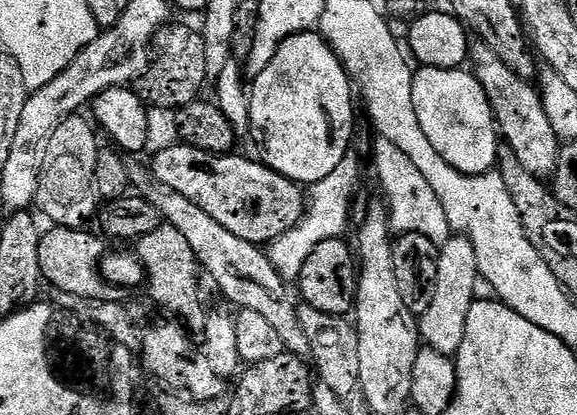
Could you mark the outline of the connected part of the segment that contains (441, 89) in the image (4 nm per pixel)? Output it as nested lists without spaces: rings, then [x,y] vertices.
[[[428,65],[422,67],[422,71],[418,70],[413,76],[413,100],[421,128],[451,166],[464,172],[465,175],[490,174],[499,163],[499,158],[497,159],[499,128],[483,85],[478,81],[476,74],[469,69]]]

